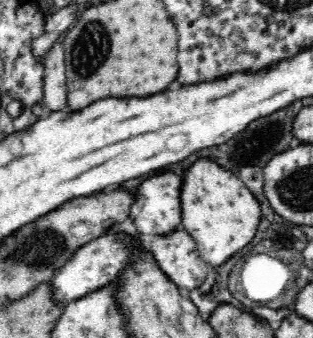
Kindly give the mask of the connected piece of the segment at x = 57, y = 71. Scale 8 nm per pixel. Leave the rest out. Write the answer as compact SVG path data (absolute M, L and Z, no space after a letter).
M61 40L51 46L44 58L44 104L49 110L67 109L65 49Z

